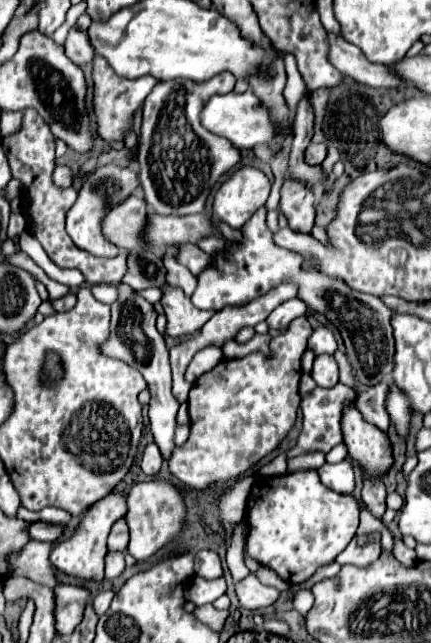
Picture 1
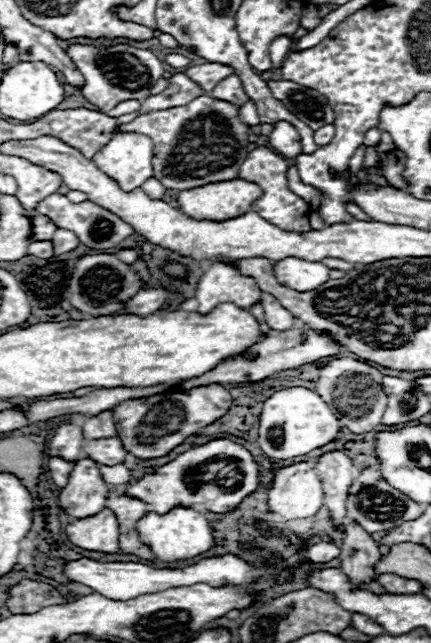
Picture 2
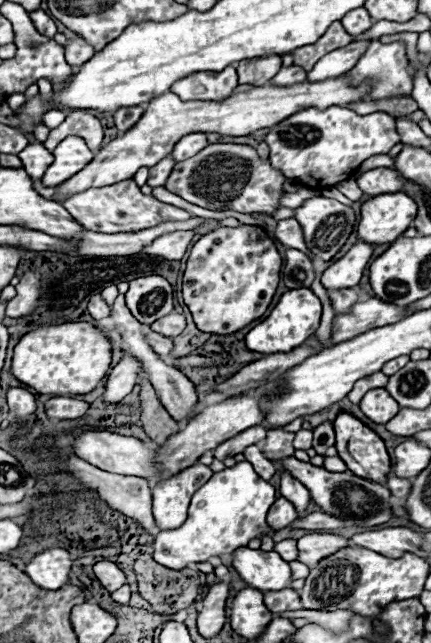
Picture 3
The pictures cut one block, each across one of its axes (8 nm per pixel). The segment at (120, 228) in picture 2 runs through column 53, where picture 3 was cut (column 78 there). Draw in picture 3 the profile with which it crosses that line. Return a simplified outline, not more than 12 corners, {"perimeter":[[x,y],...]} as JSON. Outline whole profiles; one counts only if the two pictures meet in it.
{"perimeter":[[134,180],[62,202],[86,228],[138,232],[190,212],[142,194]]}

